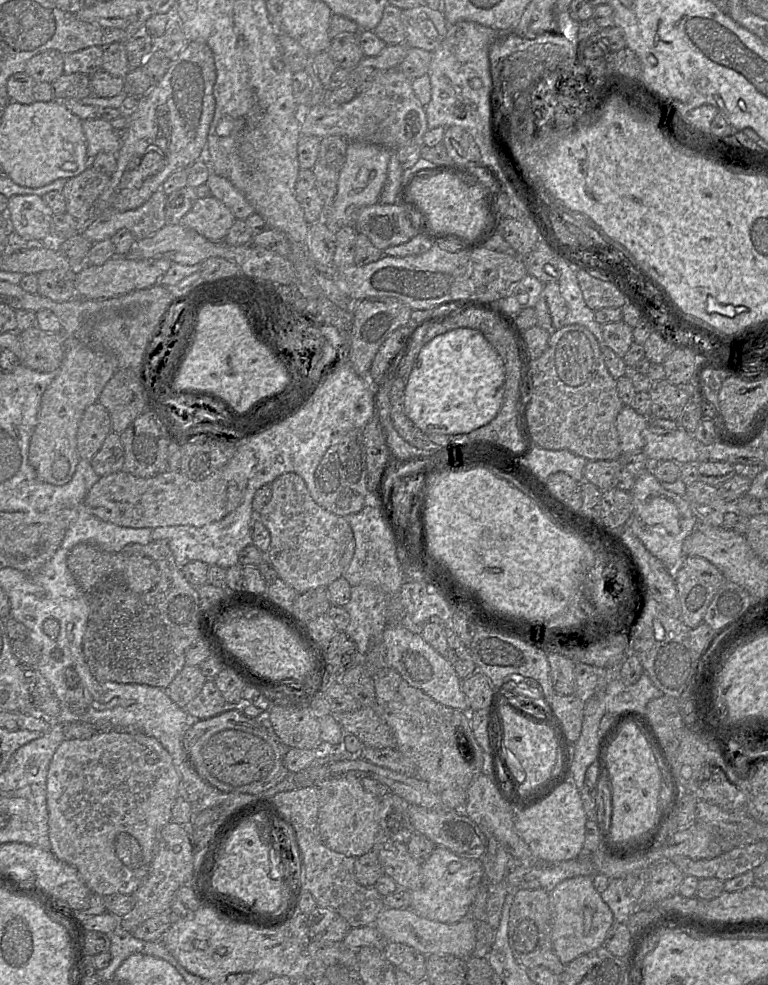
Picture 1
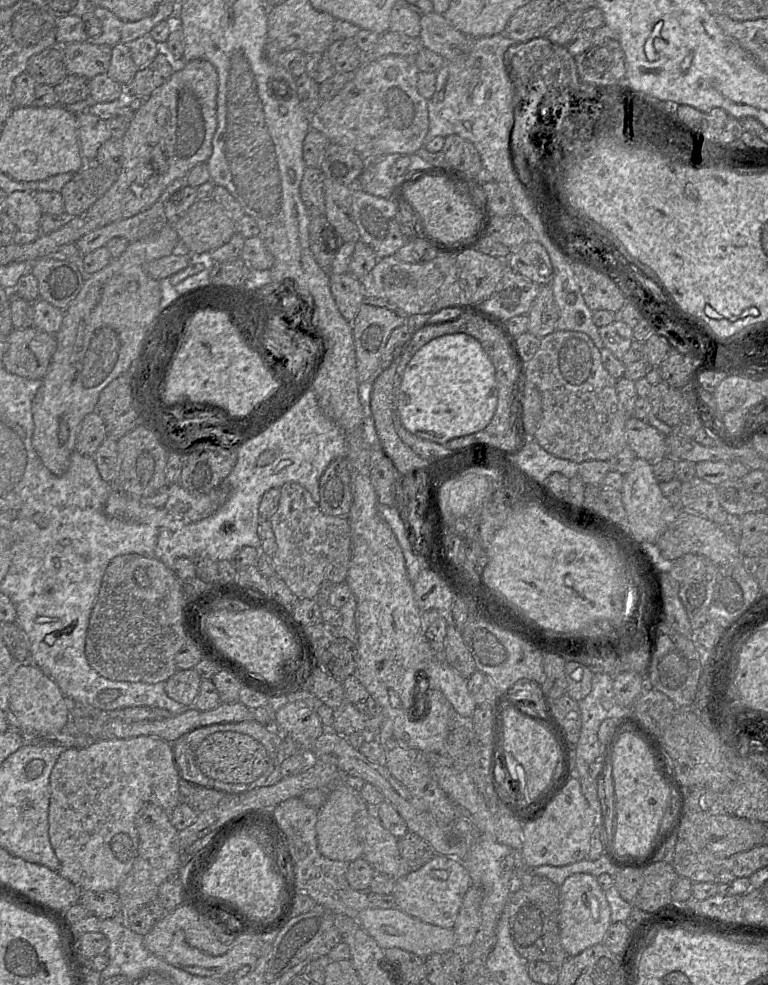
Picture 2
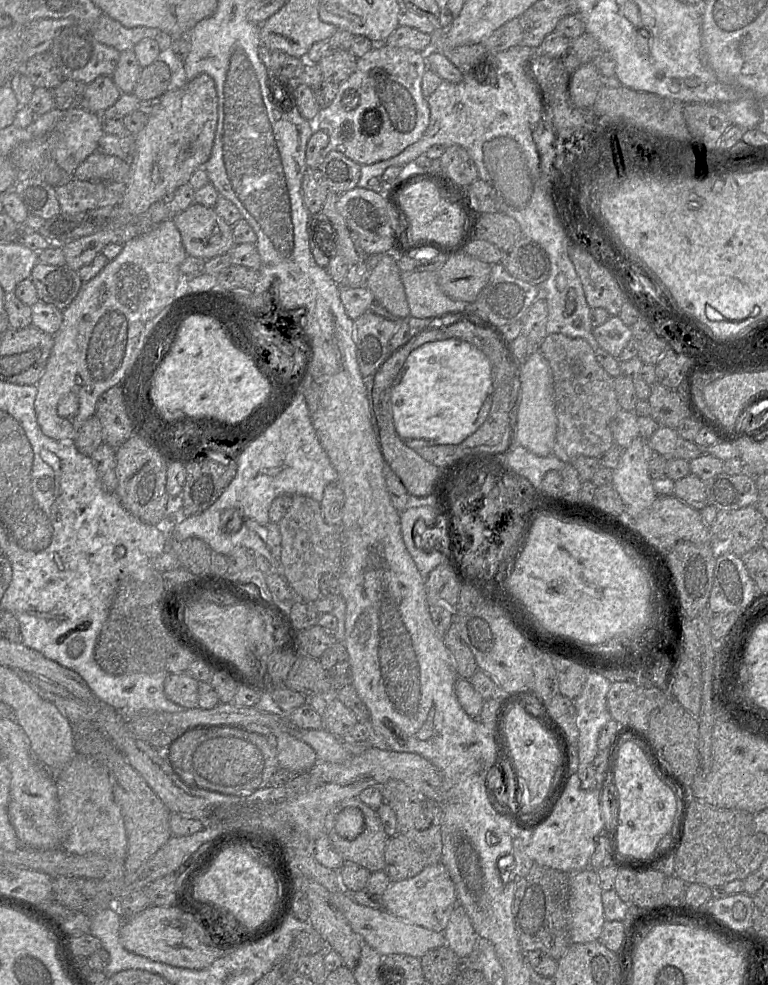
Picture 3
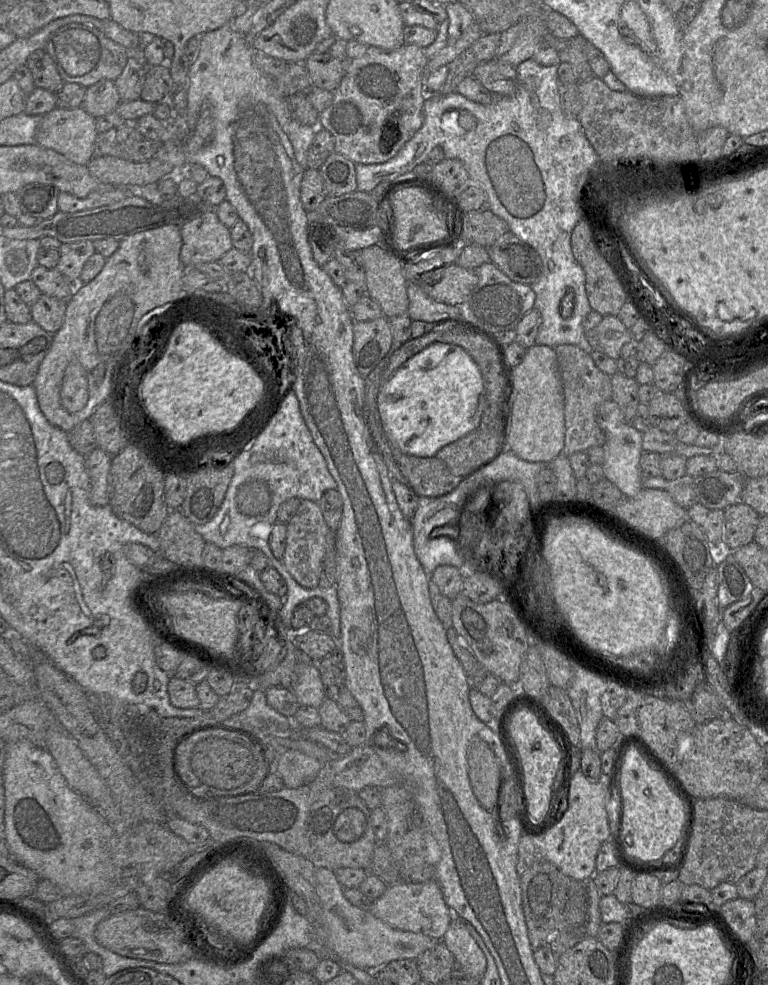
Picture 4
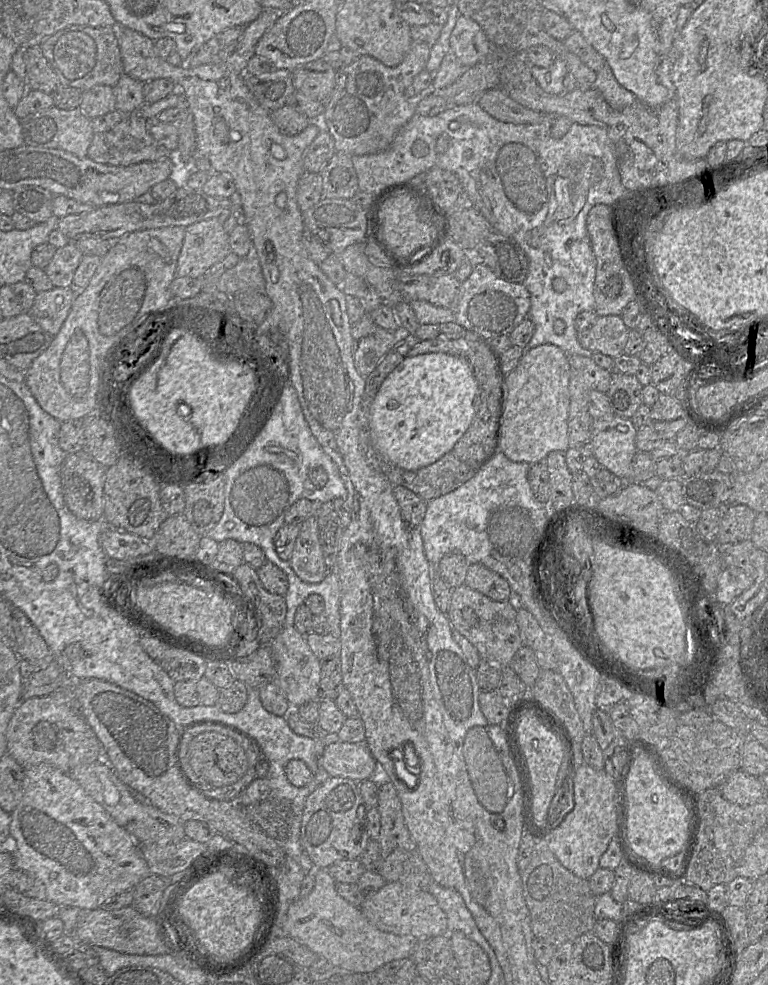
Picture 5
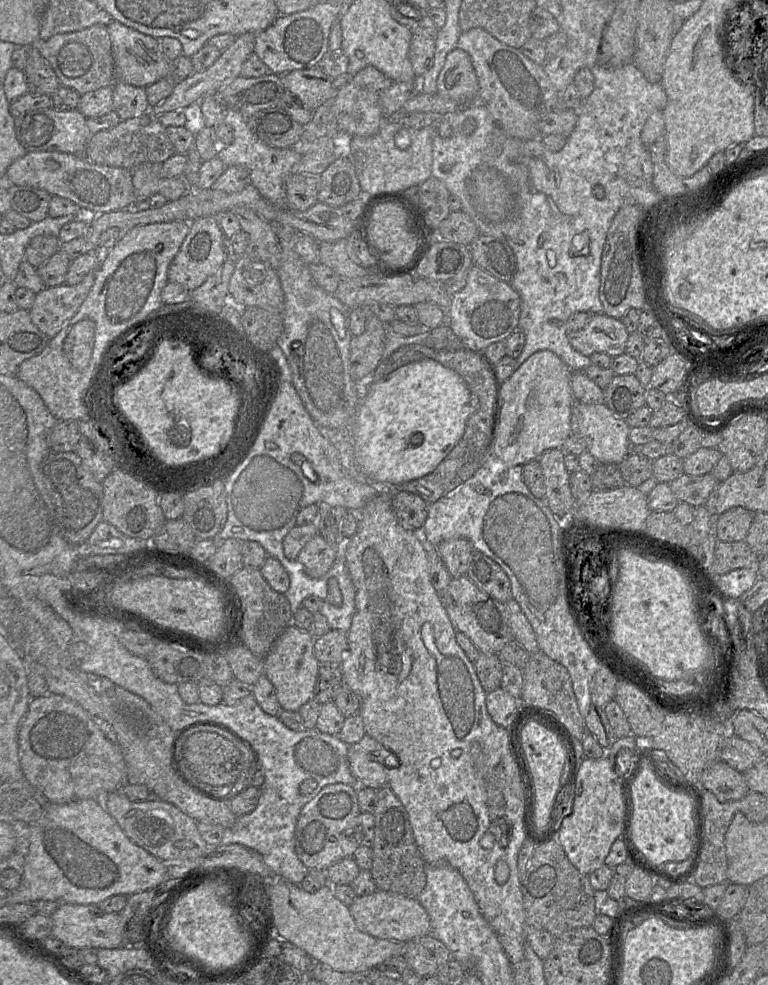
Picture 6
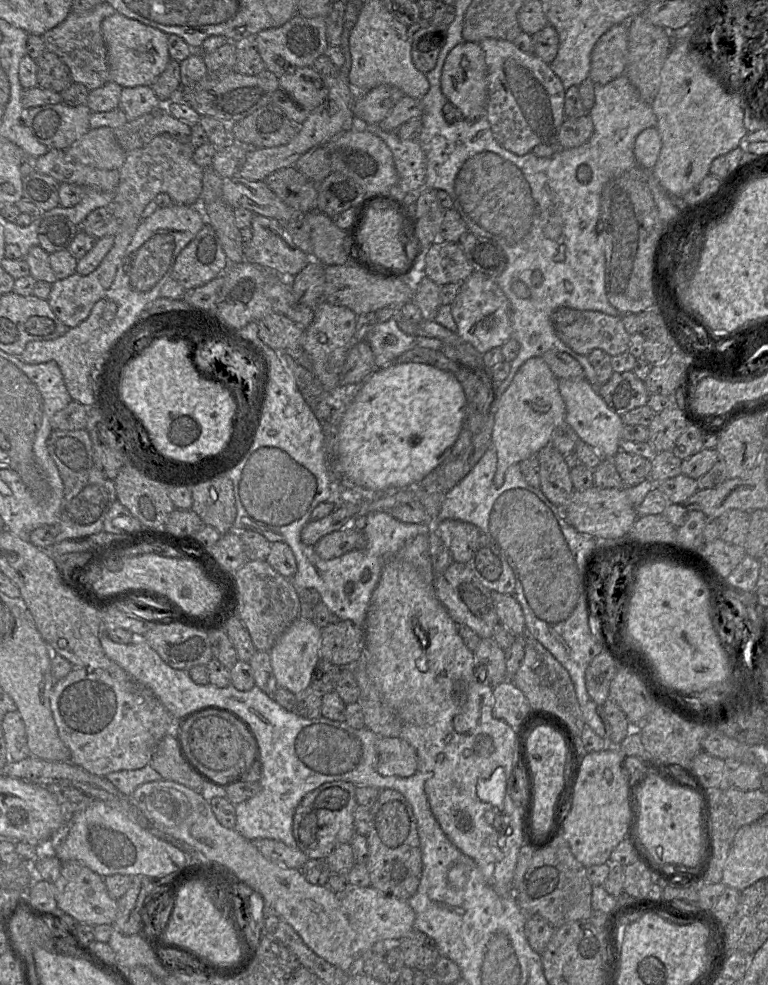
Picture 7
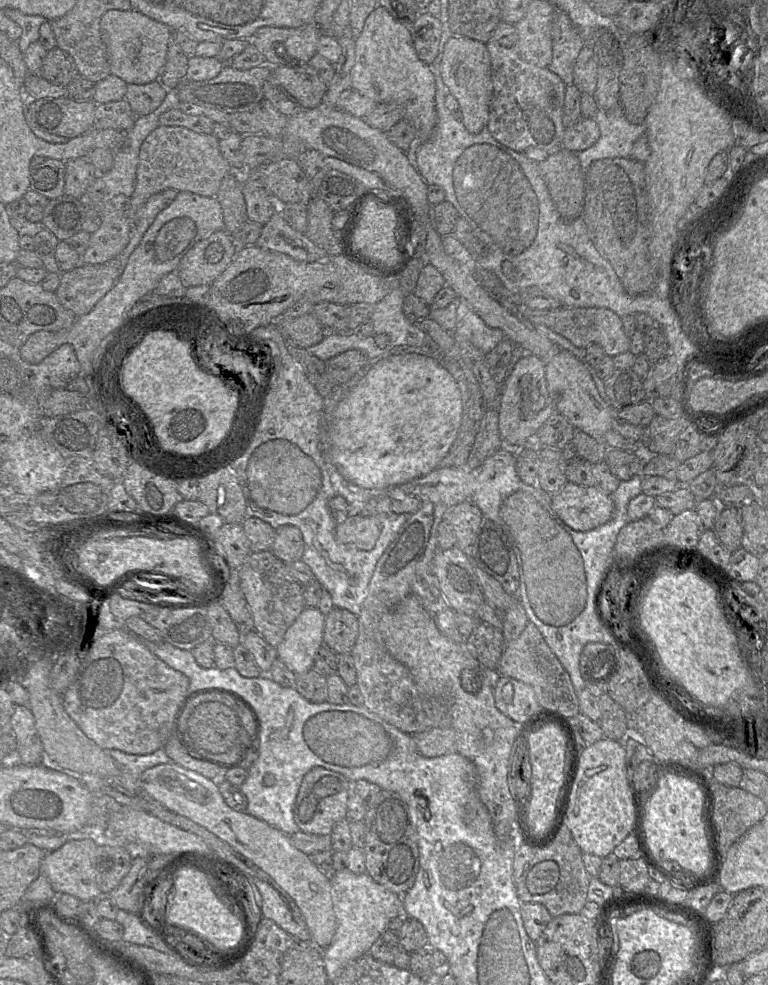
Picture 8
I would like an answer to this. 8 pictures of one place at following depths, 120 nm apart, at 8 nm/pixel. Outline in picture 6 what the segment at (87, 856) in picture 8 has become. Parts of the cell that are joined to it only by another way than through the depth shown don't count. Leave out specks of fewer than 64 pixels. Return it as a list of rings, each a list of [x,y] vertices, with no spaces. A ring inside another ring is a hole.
[[[59,903],[50,916],[52,921],[51,936],[59,939],[70,948],[115,949],[125,945],[125,930],[120,913],[106,913],[97,905]]]

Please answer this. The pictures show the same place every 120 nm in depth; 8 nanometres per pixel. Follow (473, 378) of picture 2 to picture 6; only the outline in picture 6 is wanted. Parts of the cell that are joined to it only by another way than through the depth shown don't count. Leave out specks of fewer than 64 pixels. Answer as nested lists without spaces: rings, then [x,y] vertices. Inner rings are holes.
[[[433,359],[409,363],[367,386],[356,416],[355,458],[369,485],[399,487],[433,472],[462,438],[472,413],[471,392],[454,370]]]

